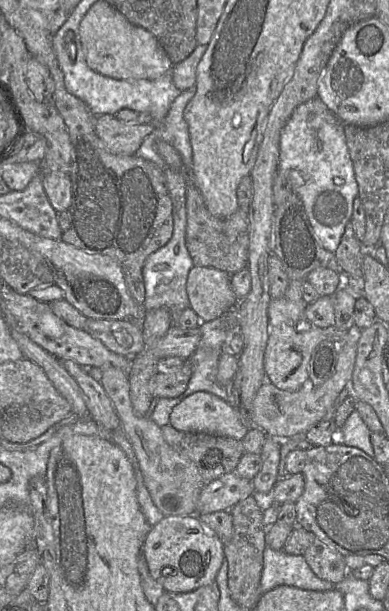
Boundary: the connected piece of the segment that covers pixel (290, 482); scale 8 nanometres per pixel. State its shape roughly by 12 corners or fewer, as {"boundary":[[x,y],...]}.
{"boundary":[[302,473],[281,477],[267,494],[253,496],[264,511],[270,504],[294,502],[304,491]]}

